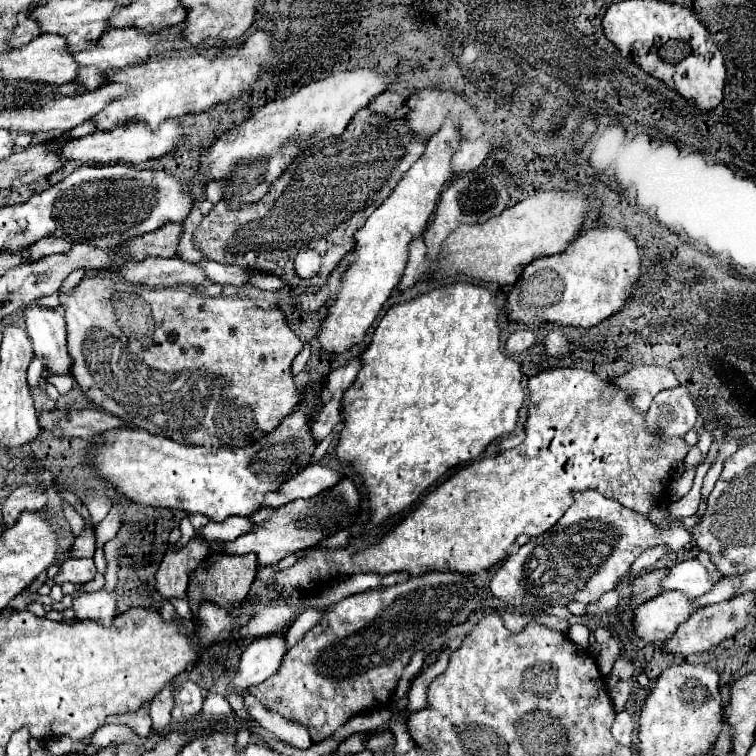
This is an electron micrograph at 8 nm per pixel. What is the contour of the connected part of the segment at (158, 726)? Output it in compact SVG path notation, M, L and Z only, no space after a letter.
M167 685L150 703L150 716L153 722L153 731L159 733L171 723L171 709L173 709L173 689L175 685Z

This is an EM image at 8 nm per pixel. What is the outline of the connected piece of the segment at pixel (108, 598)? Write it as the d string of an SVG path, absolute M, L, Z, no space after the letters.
M99 589L95 593L79 593L73 599L73 609L77 619L99 619L103 625L109 625L117 615L115 591Z

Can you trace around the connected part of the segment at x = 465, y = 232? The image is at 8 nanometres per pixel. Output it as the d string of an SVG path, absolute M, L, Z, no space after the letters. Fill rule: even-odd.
M581 189L539 191L533 197L505 209L499 217L491 217L483 225L462 224L443 243L441 263L431 277L453 275L457 271L501 285L513 285L521 271L535 259L565 251L579 235L585 215L591 211L589 197Z

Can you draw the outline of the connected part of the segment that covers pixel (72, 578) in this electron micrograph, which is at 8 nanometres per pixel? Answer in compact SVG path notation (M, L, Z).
M67 559L63 561L55 583L63 585L63 583L73 583L73 585L83 585L89 583L95 577L95 563L93 559Z

